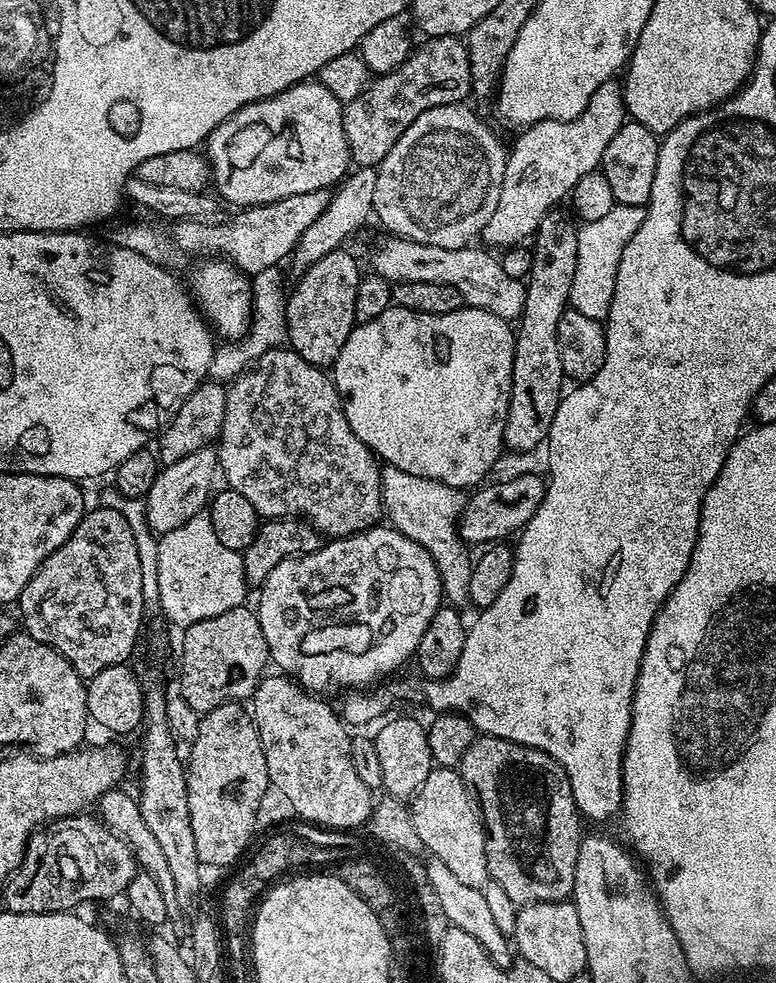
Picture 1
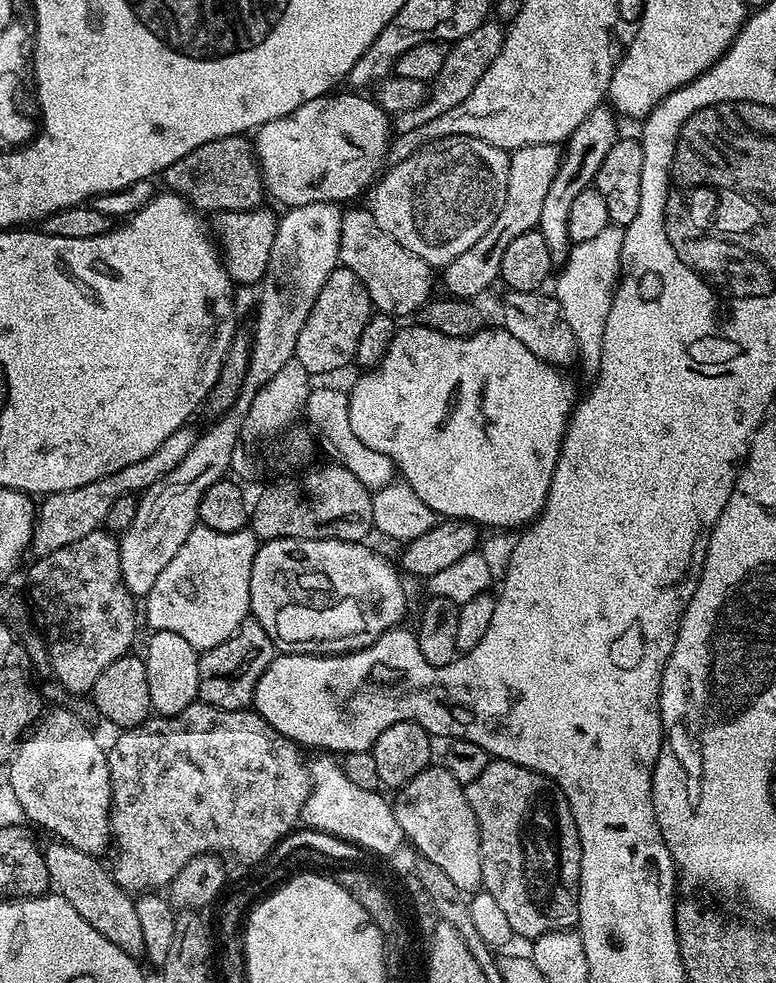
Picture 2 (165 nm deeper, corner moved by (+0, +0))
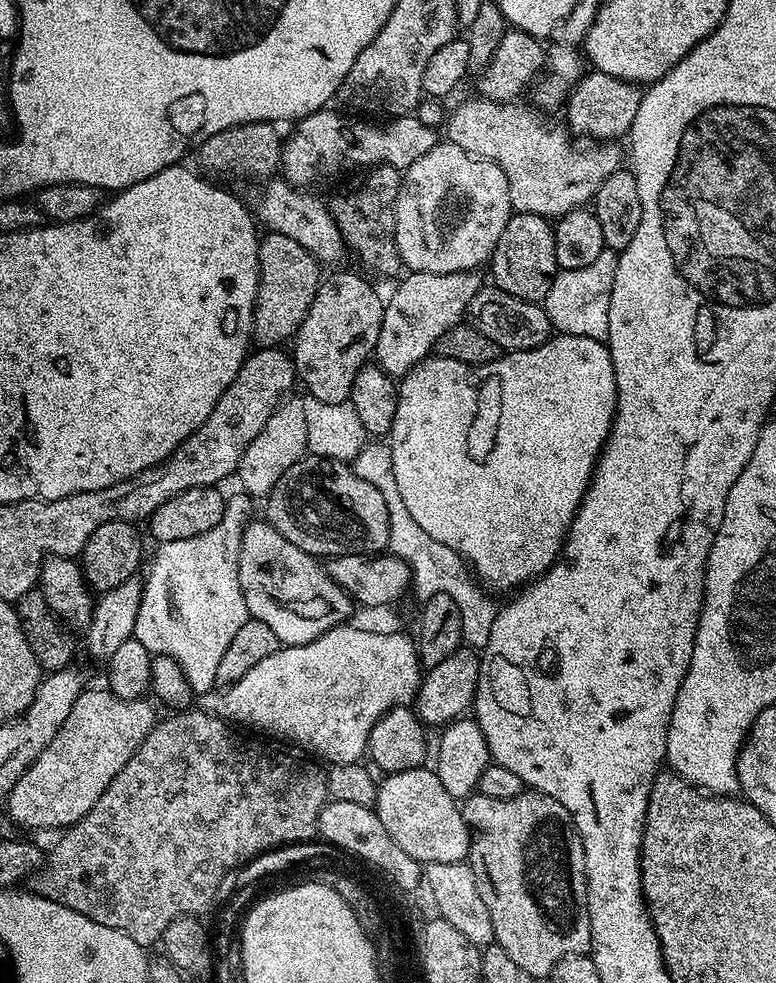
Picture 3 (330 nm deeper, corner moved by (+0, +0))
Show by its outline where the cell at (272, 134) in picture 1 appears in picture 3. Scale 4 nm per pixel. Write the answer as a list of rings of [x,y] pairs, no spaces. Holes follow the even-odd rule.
[[[321,110],[304,117],[303,120],[295,121],[292,137],[283,141],[283,159],[282,176],[289,184],[303,188],[311,189],[311,184],[320,184],[323,180],[328,180],[331,176],[336,176],[340,168],[349,164],[352,168],[361,168],[367,170],[378,164],[389,164],[401,170],[408,168],[422,154],[430,154],[430,150],[438,143],[436,132],[424,120],[419,120],[419,115],[409,114],[406,116],[395,117],[385,128],[379,128],[376,124],[367,124],[367,119],[356,118],[360,120],[351,120],[348,116],[343,116],[340,112],[328,112],[332,110]]]

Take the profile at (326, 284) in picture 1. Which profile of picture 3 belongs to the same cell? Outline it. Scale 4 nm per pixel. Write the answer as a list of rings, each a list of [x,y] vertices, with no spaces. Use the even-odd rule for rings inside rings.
[[[336,272],[320,281],[318,294],[290,348],[304,392],[321,402],[342,403],[352,394],[354,378],[376,351],[385,301],[356,272]]]

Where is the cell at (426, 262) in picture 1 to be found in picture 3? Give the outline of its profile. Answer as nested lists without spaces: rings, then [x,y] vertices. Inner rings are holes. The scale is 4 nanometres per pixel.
[[[272,178],[260,192],[260,201],[254,204],[254,216],[267,231],[286,234],[286,238],[294,238],[298,246],[306,246],[315,260],[321,265],[336,264],[346,256],[344,235],[332,217],[329,205],[324,204],[311,191],[295,187],[283,178]]]

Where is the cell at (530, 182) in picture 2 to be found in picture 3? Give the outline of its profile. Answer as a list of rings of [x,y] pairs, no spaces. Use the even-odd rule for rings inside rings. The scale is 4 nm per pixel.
[[[476,270],[450,274],[408,272],[384,305],[382,330],[374,353],[375,363],[393,378],[403,378],[418,362],[433,355],[438,338],[465,319],[474,294],[478,294],[482,286],[480,274]]]

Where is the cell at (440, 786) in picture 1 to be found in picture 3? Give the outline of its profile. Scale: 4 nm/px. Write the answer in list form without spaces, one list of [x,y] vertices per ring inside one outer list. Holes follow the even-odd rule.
[[[421,766],[405,772],[393,772],[385,775],[376,789],[374,805],[382,826],[386,826],[386,834],[410,854],[410,858],[419,860],[421,865],[432,863],[461,863],[467,861],[472,846],[473,833],[464,820],[464,813],[458,800],[451,796],[431,767]]]

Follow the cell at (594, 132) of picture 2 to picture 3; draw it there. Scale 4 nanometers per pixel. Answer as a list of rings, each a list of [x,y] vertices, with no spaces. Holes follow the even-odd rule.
[[[585,71],[576,83],[571,85],[566,96],[567,127],[581,137],[597,142],[619,141],[627,137],[628,131],[634,126],[634,118],[638,114],[638,106],[642,106],[643,97],[641,85],[630,80],[614,78],[614,74],[605,72]]]

